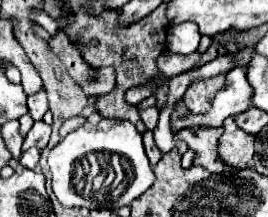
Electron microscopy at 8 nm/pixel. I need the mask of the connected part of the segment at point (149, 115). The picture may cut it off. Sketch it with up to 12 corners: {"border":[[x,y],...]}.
{"border":[[141,108],[139,116],[149,130],[155,130],[159,110]]}

